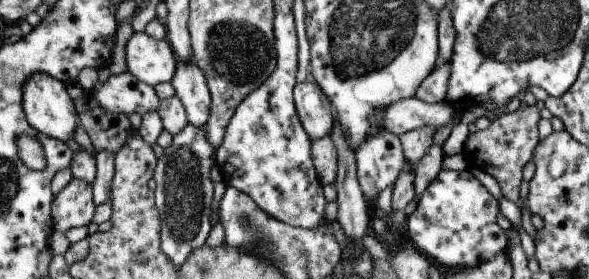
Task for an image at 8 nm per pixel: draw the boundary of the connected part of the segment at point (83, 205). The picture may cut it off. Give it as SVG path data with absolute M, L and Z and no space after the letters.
M74 178L53 201L52 215L56 230L66 233L77 227L89 226L93 222L95 208L93 185Z

